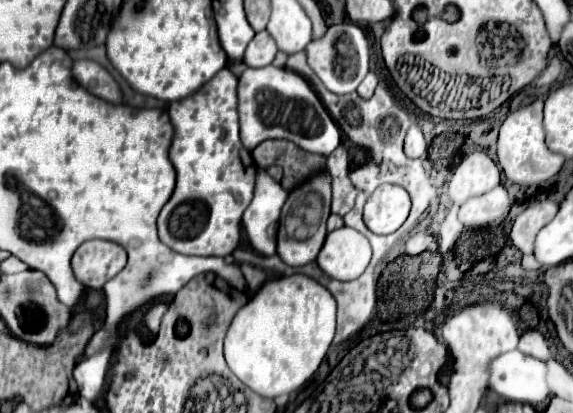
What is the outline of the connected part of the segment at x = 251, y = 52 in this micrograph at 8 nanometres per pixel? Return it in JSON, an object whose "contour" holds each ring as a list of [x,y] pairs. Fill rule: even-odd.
{"contour":[[[260,31],[248,43],[246,55],[242,57],[242,61],[246,61],[248,67],[266,67],[266,65],[272,63],[276,53],[278,53],[278,47],[276,47],[274,39],[270,37],[270,33],[268,31]]]}

